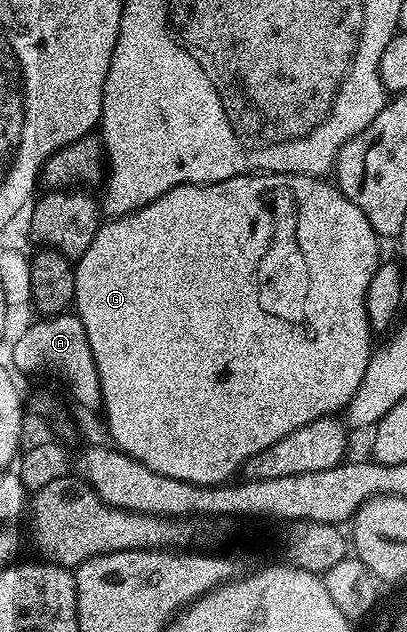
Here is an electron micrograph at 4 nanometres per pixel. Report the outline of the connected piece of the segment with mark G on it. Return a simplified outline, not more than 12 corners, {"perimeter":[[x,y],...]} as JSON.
{"perimeter":[[254,172],[105,221],[75,313],[115,449],[199,486],[347,407],[381,239],[297,174],[310,312],[234,338]]}

